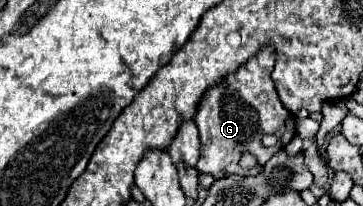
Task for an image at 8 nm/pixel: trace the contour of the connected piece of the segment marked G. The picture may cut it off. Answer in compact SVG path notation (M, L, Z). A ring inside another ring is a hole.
M265 44L253 58L249 58L249 62L239 66L239 70L227 74L221 84L215 84L205 90L195 114L195 124L201 136L201 158L195 166L199 172L211 174L215 180L231 174L257 174L259 166L263 166L275 152L283 150L285 144L295 136L295 118L281 104L275 84L271 80L273 68L275 48L271 44ZM263 134L277 136L277 144L273 148L265 148L261 144ZM243 152L251 152L257 158L257 168L243 170L239 166L239 158Z

